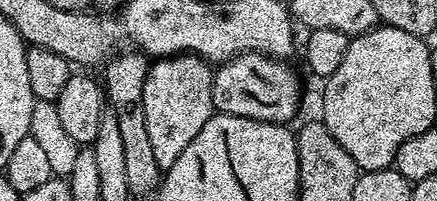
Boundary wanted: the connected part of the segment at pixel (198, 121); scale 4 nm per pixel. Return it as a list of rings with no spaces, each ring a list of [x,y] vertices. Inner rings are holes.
[[[193,55],[160,57],[150,65],[144,79],[144,119],[148,123],[148,139],[152,142],[159,170],[170,169],[172,163],[180,159],[184,147],[200,135],[200,127],[214,116],[214,75],[215,70],[207,62]]]

